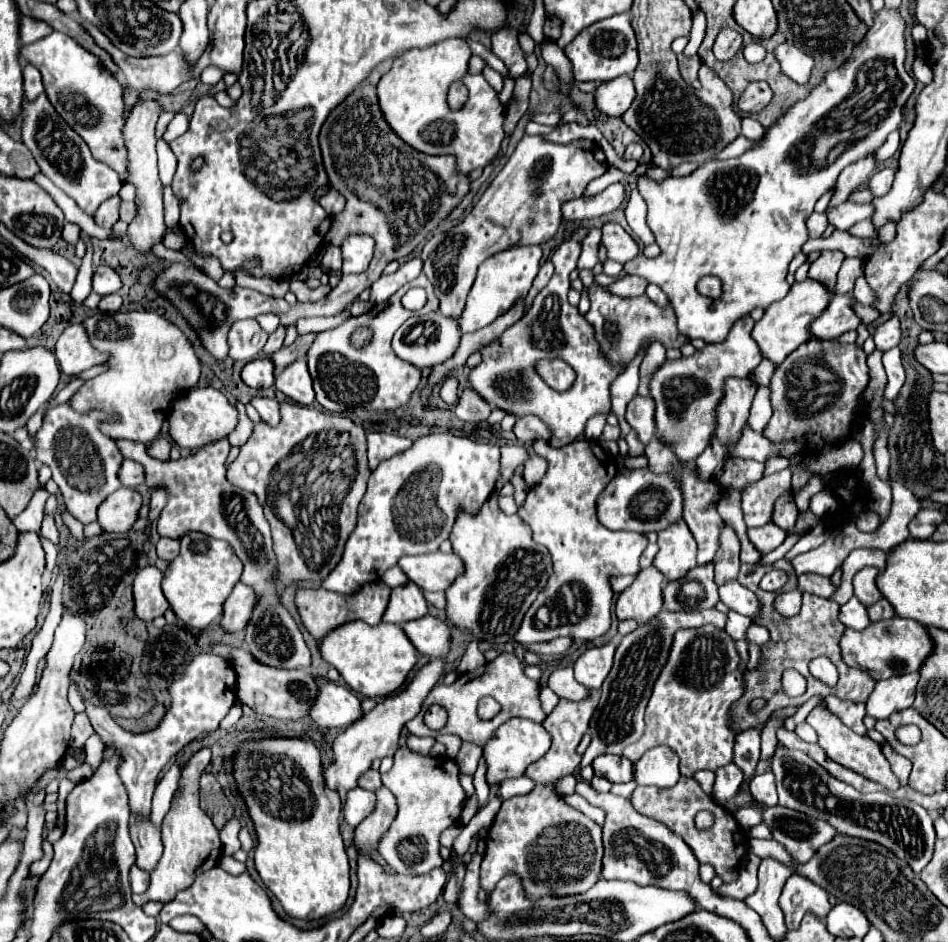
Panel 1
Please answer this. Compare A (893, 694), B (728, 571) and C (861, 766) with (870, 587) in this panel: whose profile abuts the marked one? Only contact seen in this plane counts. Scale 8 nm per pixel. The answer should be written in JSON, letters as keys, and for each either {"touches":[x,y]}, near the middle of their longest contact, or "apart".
{"A":"apart","B":"apart","C":"apart"}

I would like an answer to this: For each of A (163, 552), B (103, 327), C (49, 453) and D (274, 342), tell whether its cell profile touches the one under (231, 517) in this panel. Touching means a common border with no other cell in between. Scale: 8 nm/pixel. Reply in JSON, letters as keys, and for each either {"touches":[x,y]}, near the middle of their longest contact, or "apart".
{"A":{"touches":[168,537]},"B":{"touches":[132,440]},"C":{"touches":[119,450]},"D":"apart"}

